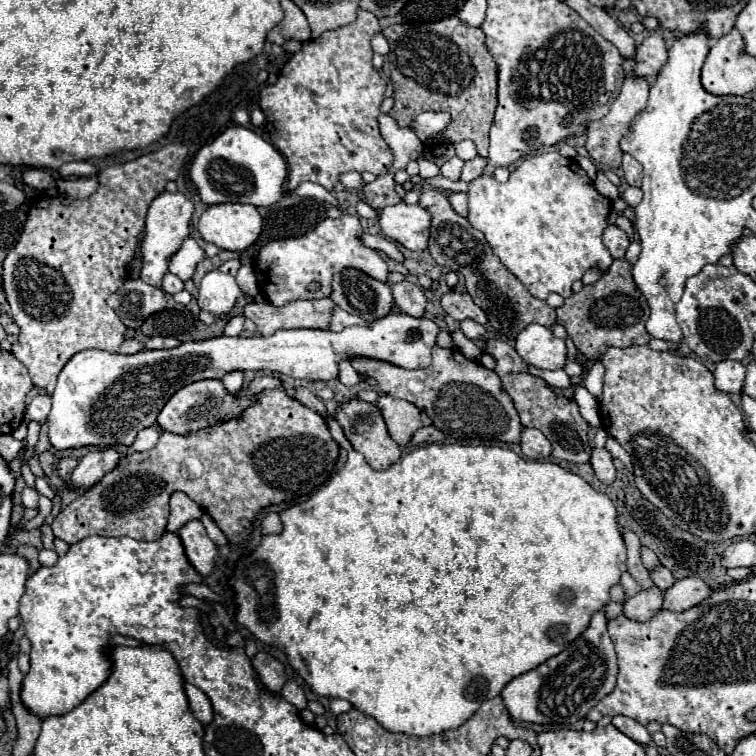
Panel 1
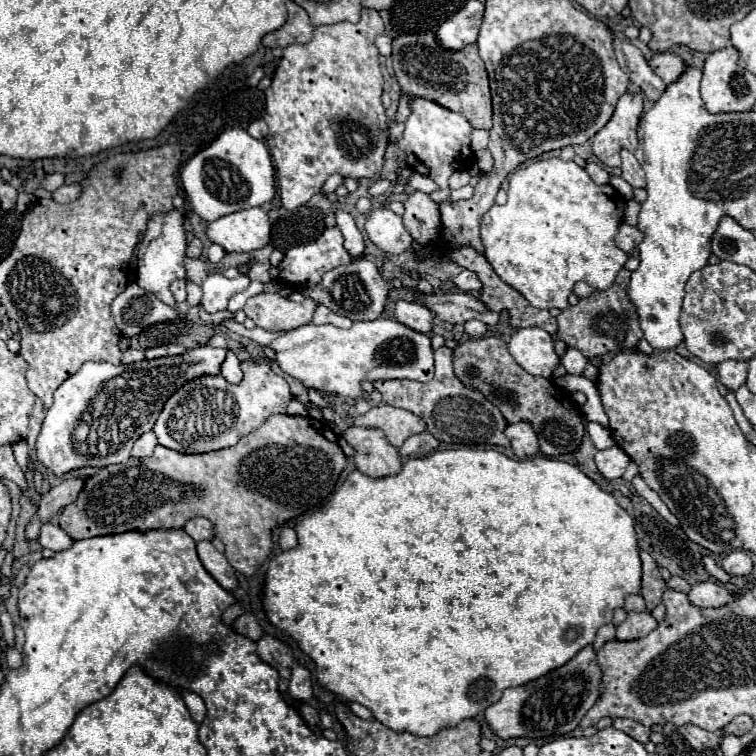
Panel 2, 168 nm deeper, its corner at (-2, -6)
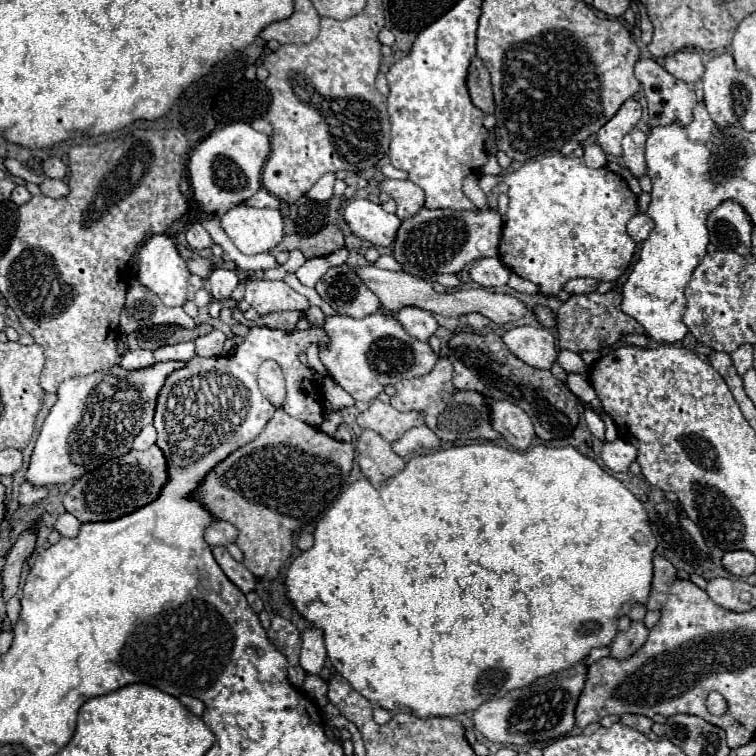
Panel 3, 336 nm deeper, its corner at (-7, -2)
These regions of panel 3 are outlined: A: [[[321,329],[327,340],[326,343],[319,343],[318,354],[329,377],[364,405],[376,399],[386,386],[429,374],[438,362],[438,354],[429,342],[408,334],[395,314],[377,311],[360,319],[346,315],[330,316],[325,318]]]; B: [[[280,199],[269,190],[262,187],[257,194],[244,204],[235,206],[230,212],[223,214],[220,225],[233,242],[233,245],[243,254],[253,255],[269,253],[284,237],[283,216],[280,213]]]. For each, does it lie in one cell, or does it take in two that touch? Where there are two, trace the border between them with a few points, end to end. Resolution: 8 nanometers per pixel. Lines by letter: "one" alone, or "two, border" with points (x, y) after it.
A: one
B: two, border (243, 204), (261, 207), (278, 209)

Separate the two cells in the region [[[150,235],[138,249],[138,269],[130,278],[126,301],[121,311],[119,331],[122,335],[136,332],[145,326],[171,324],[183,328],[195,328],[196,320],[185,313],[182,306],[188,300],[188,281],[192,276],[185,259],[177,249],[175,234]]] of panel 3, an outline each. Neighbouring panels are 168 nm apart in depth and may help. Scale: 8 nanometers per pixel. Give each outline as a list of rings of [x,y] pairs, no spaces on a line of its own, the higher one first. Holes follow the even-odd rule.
[[[166,232],[164,234],[150,235],[146,241],[138,249],[138,269],[134,272],[134,276],[139,282],[159,296],[159,299],[165,306],[182,307],[188,300],[188,281],[192,276],[189,267],[185,263],[185,259],[181,257],[177,249],[175,234]]]
[[[135,276],[130,278],[126,292],[127,297],[119,324],[122,335],[156,324],[171,324],[188,329],[197,325],[196,320],[186,314],[182,307],[165,306],[159,296],[143,286]]]

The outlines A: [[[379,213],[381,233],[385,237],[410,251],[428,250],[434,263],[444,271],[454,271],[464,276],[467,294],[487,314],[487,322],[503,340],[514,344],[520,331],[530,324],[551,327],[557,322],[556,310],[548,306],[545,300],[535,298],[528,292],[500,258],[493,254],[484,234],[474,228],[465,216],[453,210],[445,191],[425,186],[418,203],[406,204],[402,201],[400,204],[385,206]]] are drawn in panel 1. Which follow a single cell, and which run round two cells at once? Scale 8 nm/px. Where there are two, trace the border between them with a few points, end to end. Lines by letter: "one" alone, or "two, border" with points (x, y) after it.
A: two, border (417, 203), (431, 216), (427, 249)

